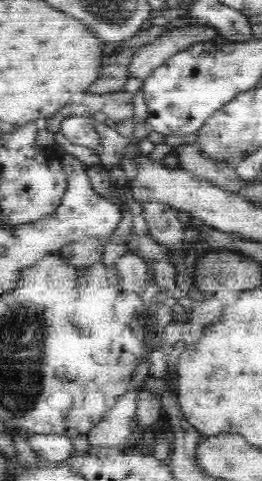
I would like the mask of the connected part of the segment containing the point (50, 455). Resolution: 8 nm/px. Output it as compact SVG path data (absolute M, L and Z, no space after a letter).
M31 434L28 442L41 460L49 461L52 465L63 464L76 455L73 439L66 435Z

